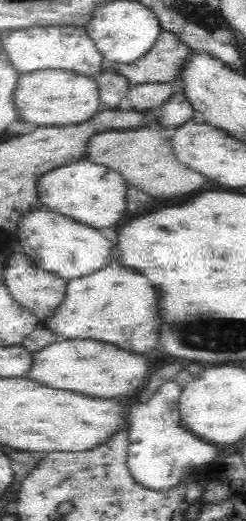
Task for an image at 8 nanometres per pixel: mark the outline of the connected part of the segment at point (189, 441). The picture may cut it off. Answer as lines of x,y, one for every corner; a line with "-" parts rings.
173,381
163,383
157,393
144,404
133,403
130,411
130,434
126,466
133,479
147,489
163,490
175,485
181,477
185,463
199,465
195,479
201,480
202,466
216,461
219,455
214,444
204,442
189,433
179,422
179,395
181,387

